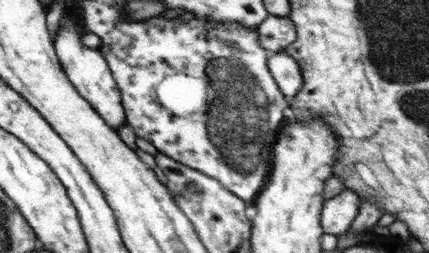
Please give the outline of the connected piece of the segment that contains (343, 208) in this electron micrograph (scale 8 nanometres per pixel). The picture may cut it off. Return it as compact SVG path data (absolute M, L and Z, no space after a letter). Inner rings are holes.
M348 188L324 201L320 216L323 233L337 237L345 233L358 215L360 206L361 198Z

